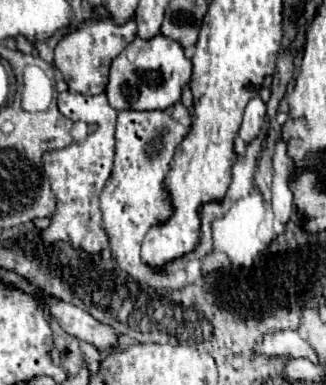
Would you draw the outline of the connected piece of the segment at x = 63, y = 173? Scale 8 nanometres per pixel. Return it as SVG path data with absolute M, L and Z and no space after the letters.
M62 92L58 96L58 110L62 114L72 114L72 104L78 104L76 114L80 114L80 106L82 106L84 120L96 120L98 132L90 134L86 140L72 144L64 150L42 154L44 172L52 184L52 192L58 198L58 208L52 216L52 224L42 232L42 240L46 242L64 240L64 242L70 242L74 248L80 248L90 254L98 254L100 250L110 246L108 234L102 228L102 212L100 212L98 194L102 192L102 186L106 184L106 178L110 176L110 170L114 164L116 110L108 106L106 94L86 96L86 94Z

